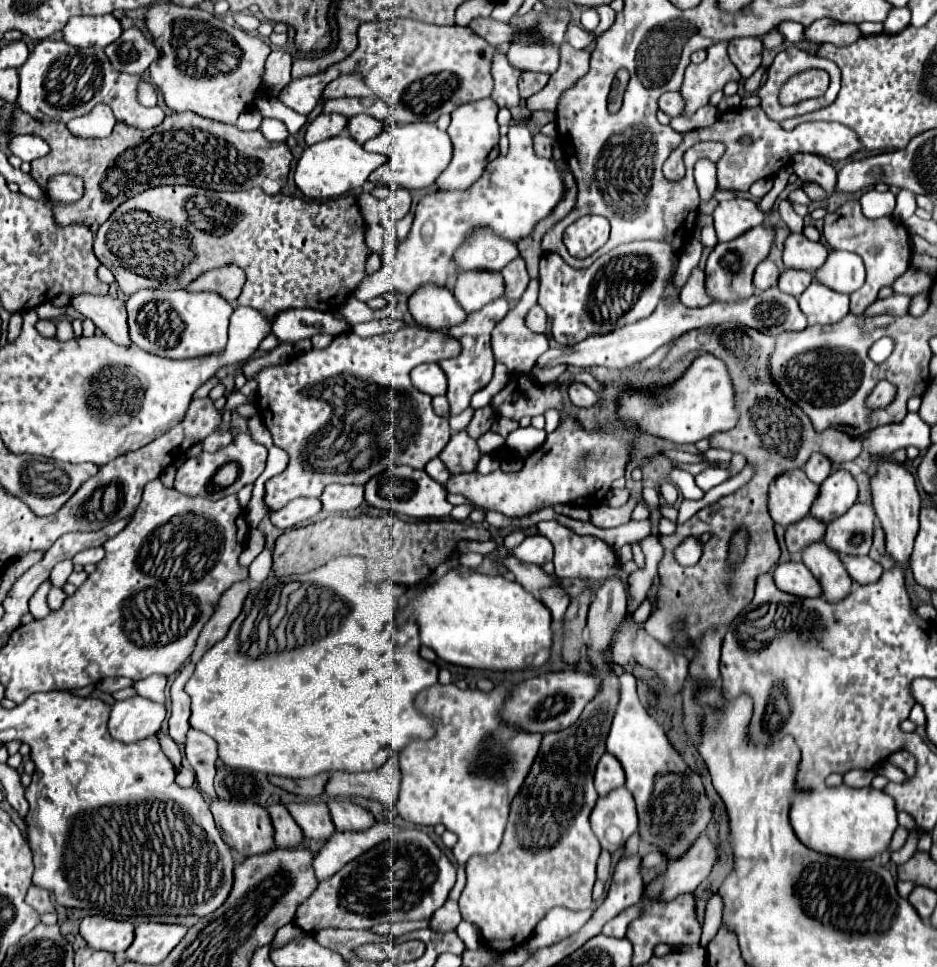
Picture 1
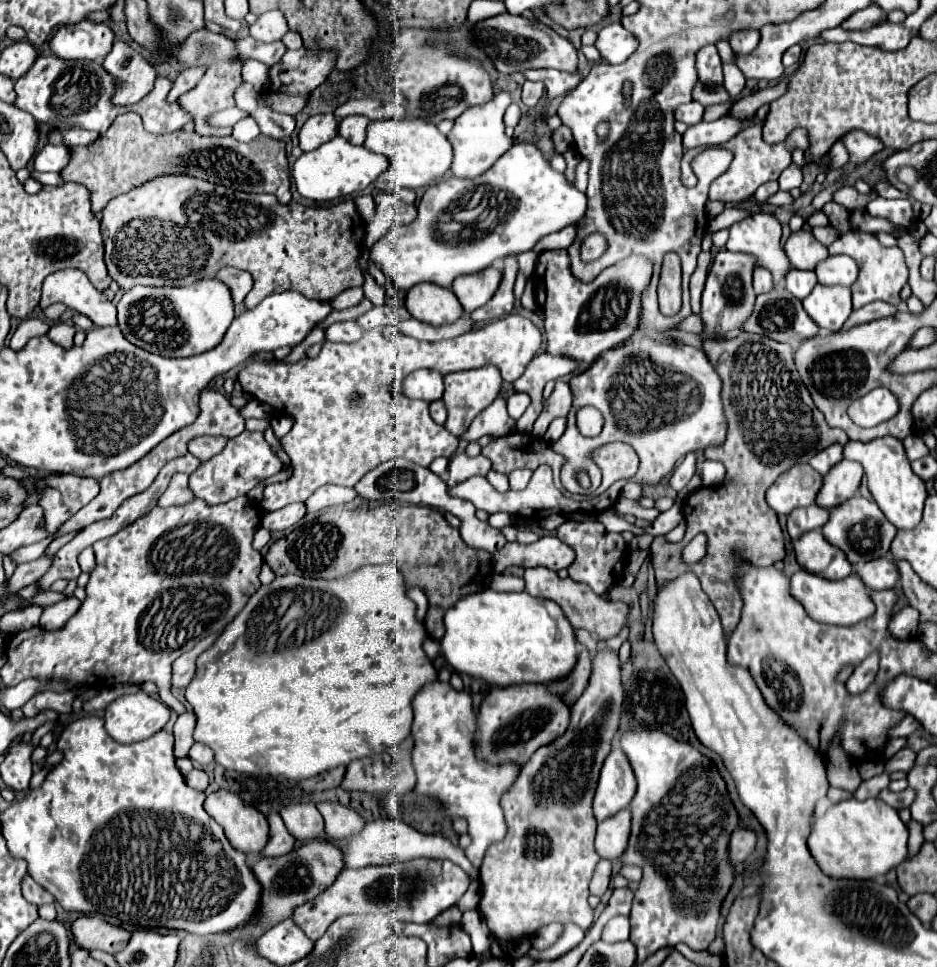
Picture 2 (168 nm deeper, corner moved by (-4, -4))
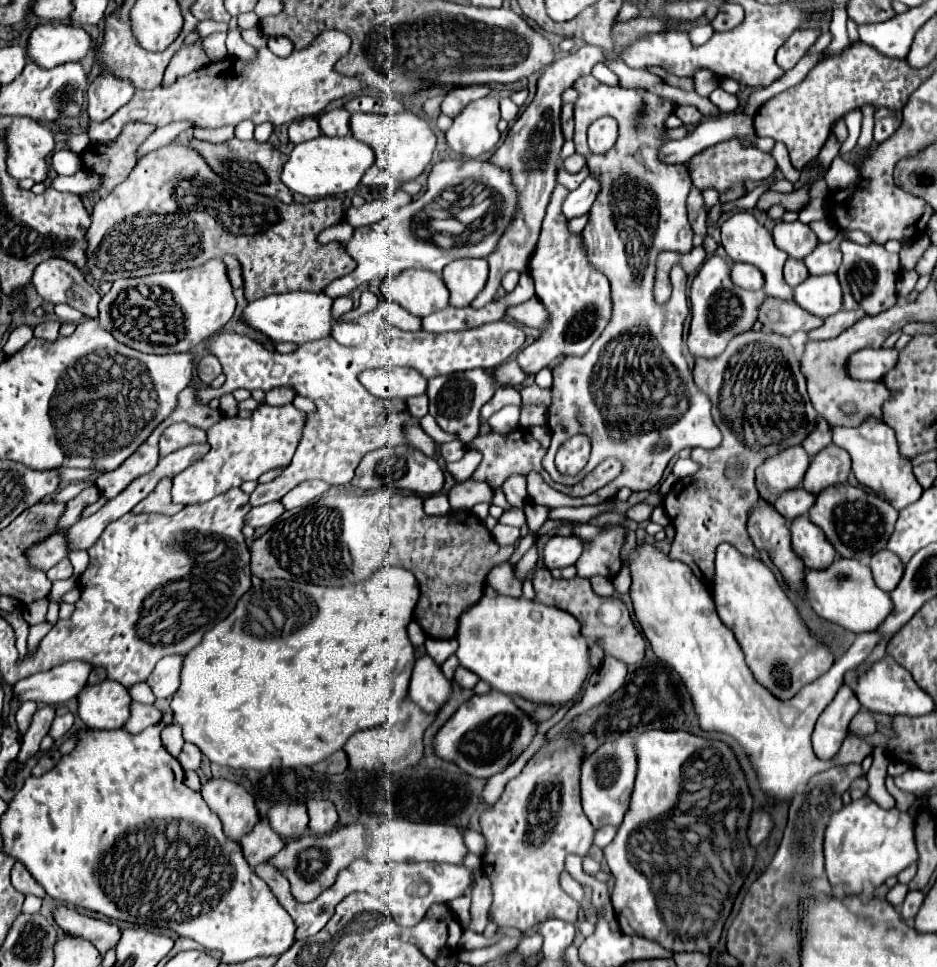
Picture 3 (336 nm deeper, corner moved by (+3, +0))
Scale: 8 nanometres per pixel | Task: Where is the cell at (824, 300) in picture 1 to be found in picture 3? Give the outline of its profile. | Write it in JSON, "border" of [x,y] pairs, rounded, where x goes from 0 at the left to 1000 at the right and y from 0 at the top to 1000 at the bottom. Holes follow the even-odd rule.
{"border":[[[864,284],[858,293],[854,293],[847,299],[847,311],[864,322],[867,326],[873,326],[877,330],[890,326],[899,320],[899,299],[894,293],[894,286],[888,284]]]}

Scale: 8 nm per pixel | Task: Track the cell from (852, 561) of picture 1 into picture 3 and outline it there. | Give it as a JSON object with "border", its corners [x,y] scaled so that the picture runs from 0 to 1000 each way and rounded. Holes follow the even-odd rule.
{"border":[[[941,568],[939,572],[935,572],[928,580],[928,586],[933,593],[935,605],[948,613],[956,609],[965,593],[965,582],[961,582],[961,576],[948,568]]]}

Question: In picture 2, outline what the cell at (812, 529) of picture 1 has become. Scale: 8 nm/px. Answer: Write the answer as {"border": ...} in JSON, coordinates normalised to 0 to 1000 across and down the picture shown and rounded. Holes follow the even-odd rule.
{"border":[[[872,522],[868,524],[855,524],[844,528],[844,533],[840,535],[840,549],[844,553],[846,559],[851,559],[857,551],[868,549],[868,547],[876,547],[878,541],[883,541],[885,537],[885,528],[876,526]]]}

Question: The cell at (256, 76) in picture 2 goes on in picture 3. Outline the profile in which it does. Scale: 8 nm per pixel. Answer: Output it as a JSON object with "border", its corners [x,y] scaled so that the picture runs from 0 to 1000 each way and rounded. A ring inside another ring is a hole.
{"border":[[[245,30],[243,34],[243,40],[241,40],[241,47],[243,47],[243,55],[250,57],[250,59],[256,59],[260,63],[269,63],[271,57],[273,57],[273,51],[267,49],[265,44],[256,42],[256,32],[254,30]]]}

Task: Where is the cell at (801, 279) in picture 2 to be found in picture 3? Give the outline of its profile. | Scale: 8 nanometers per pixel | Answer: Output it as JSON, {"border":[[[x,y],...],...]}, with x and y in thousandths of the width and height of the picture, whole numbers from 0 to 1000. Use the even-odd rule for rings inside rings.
{"border":[[[845,266],[839,270],[839,274],[837,274],[837,289],[839,289],[839,293],[843,297],[854,295],[862,284],[864,282],[862,282],[858,270],[852,270],[852,268],[845,268]]]}

